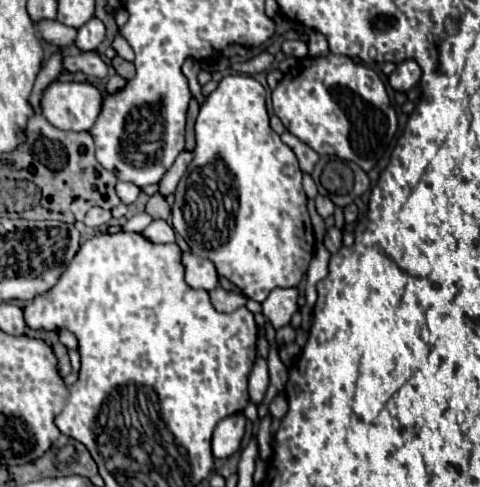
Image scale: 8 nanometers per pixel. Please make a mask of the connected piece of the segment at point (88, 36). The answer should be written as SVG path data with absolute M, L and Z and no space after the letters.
M92 17L84 27L78 29L76 47L80 51L94 51L106 37L106 29L98 17Z

